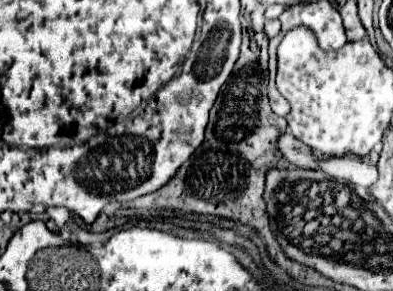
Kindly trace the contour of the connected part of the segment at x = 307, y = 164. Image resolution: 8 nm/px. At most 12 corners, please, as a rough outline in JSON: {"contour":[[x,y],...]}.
{"contour":[[290,133],[280,137],[286,161],[318,169],[318,157]]}

